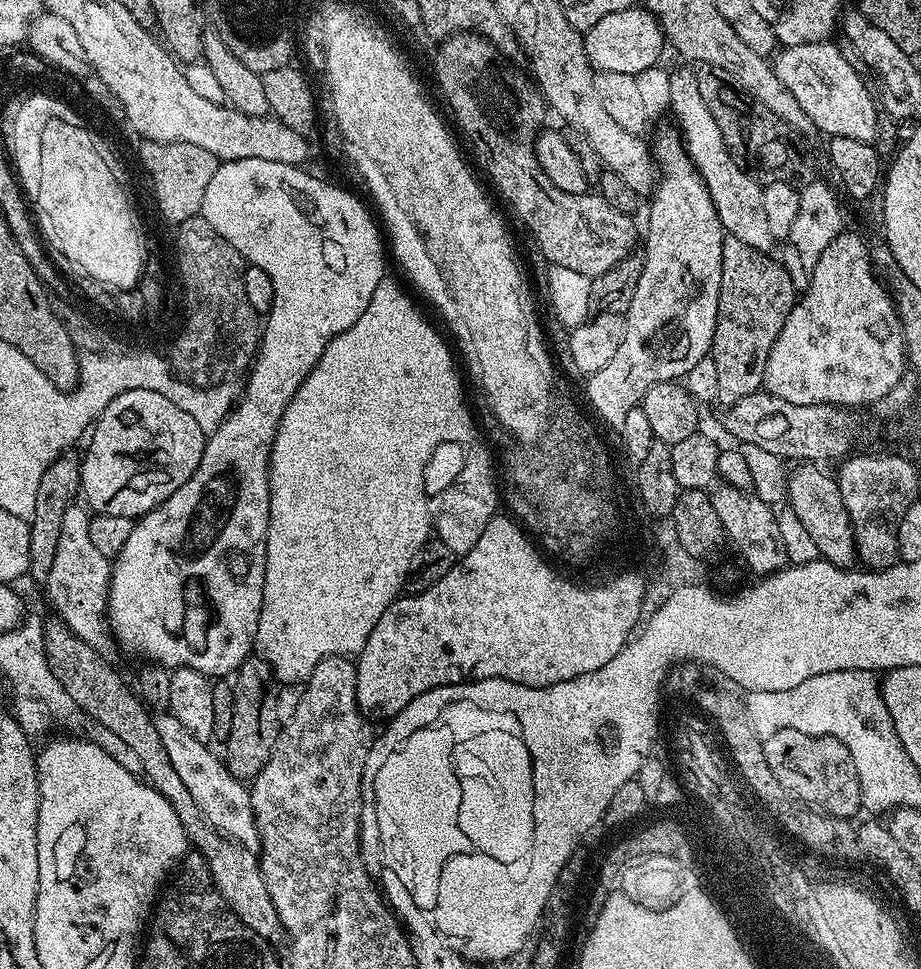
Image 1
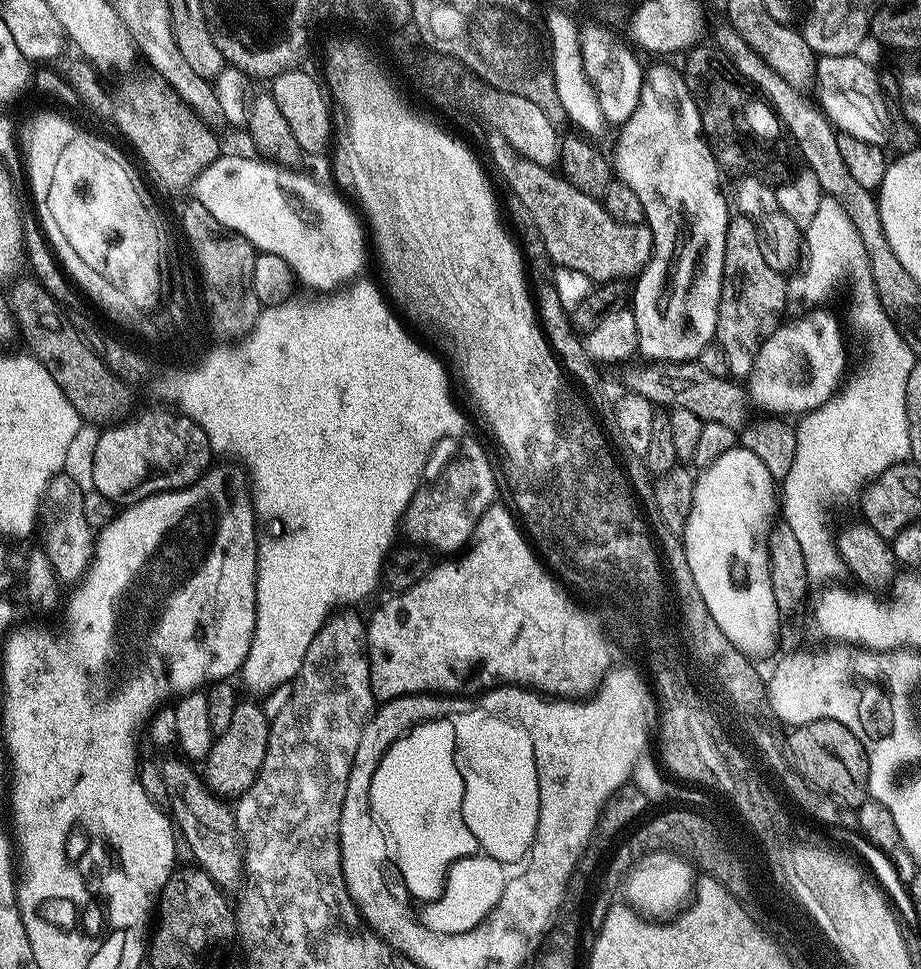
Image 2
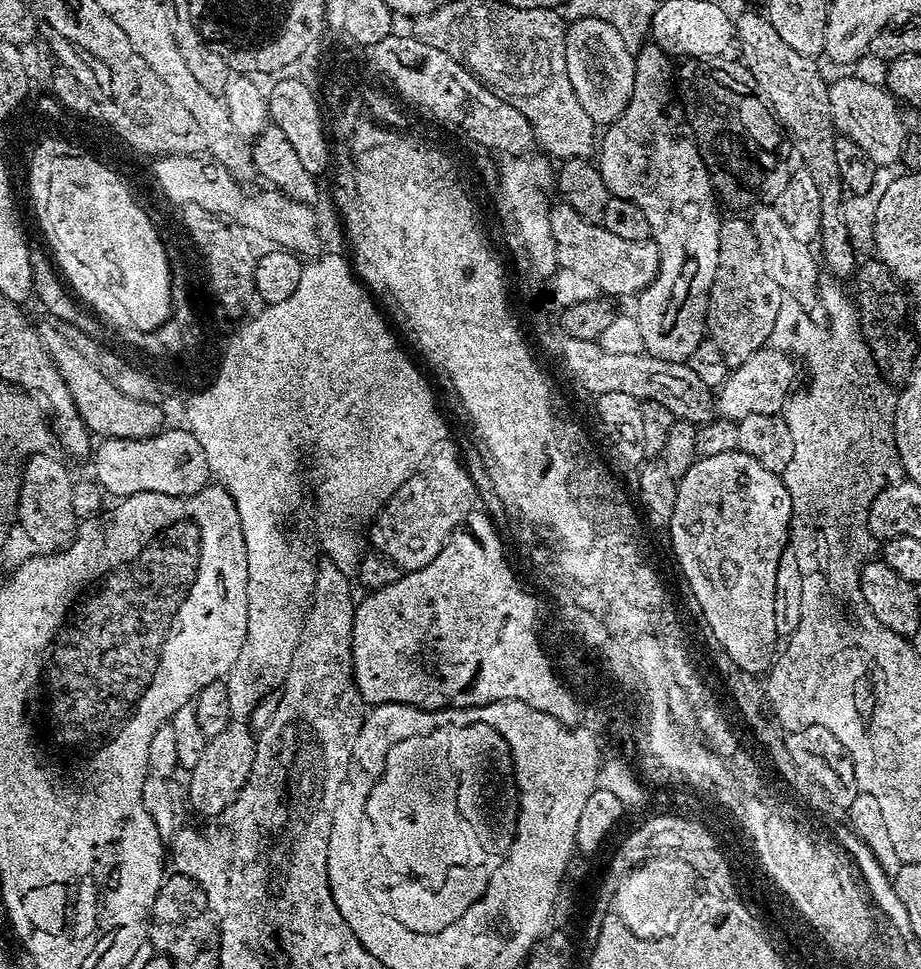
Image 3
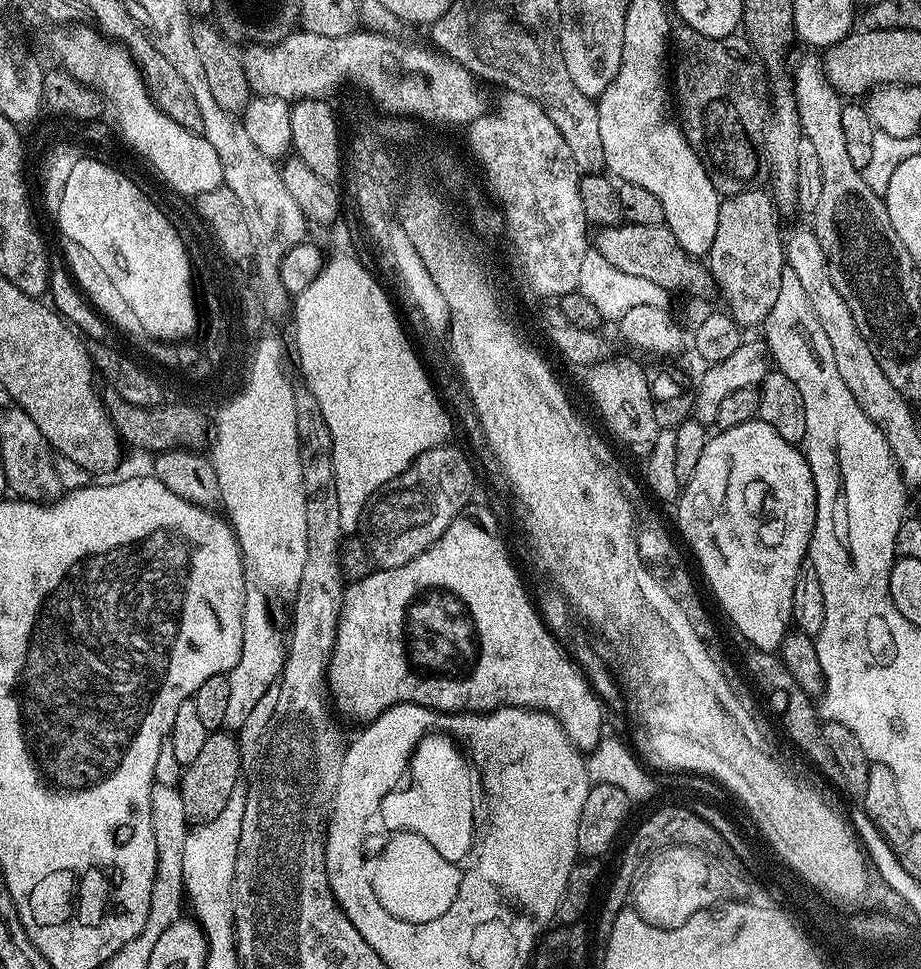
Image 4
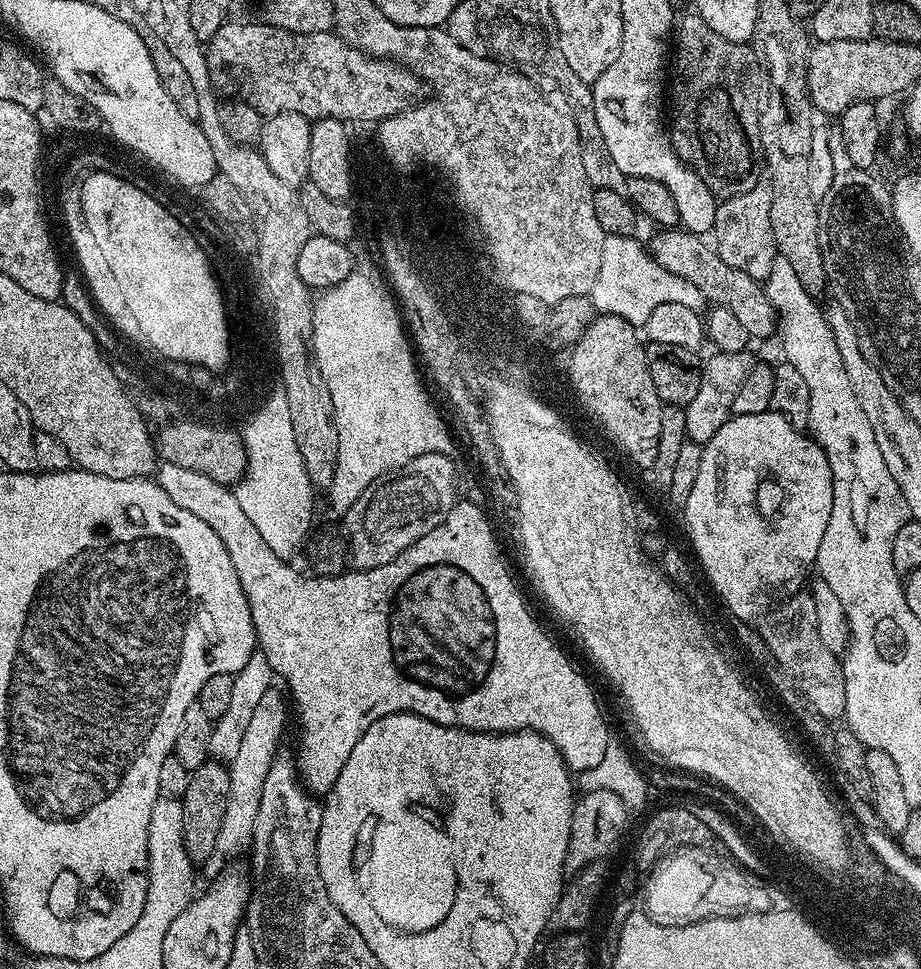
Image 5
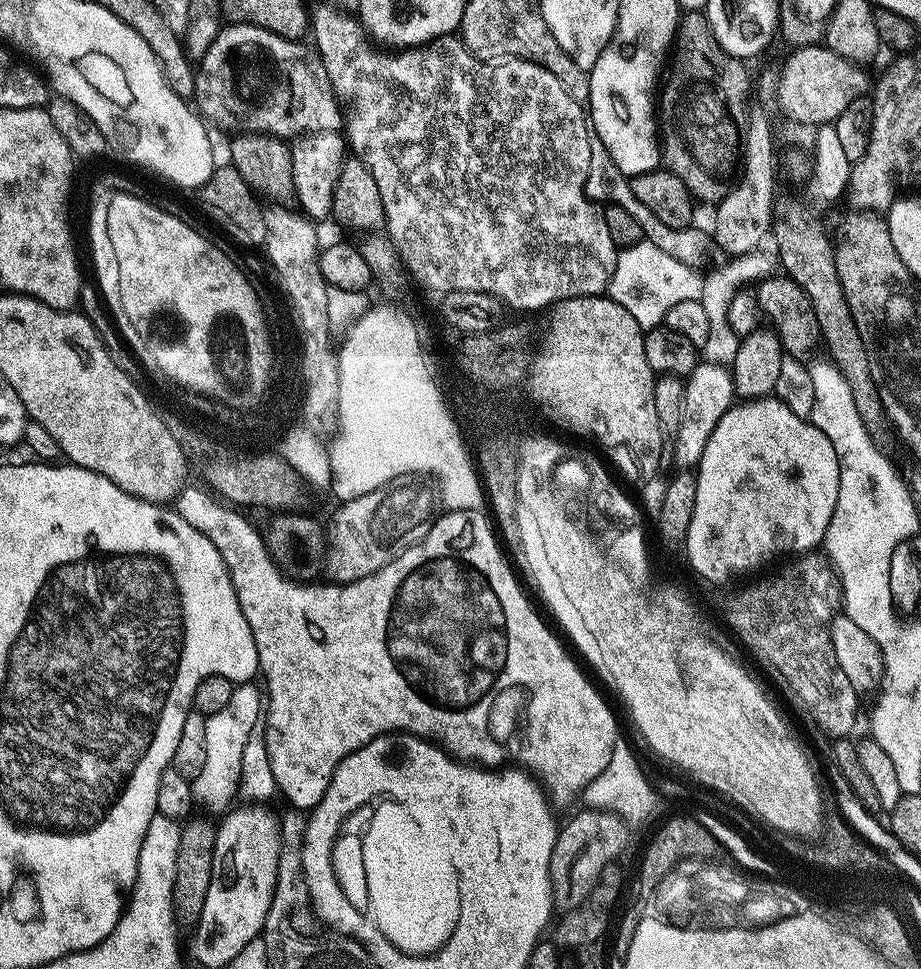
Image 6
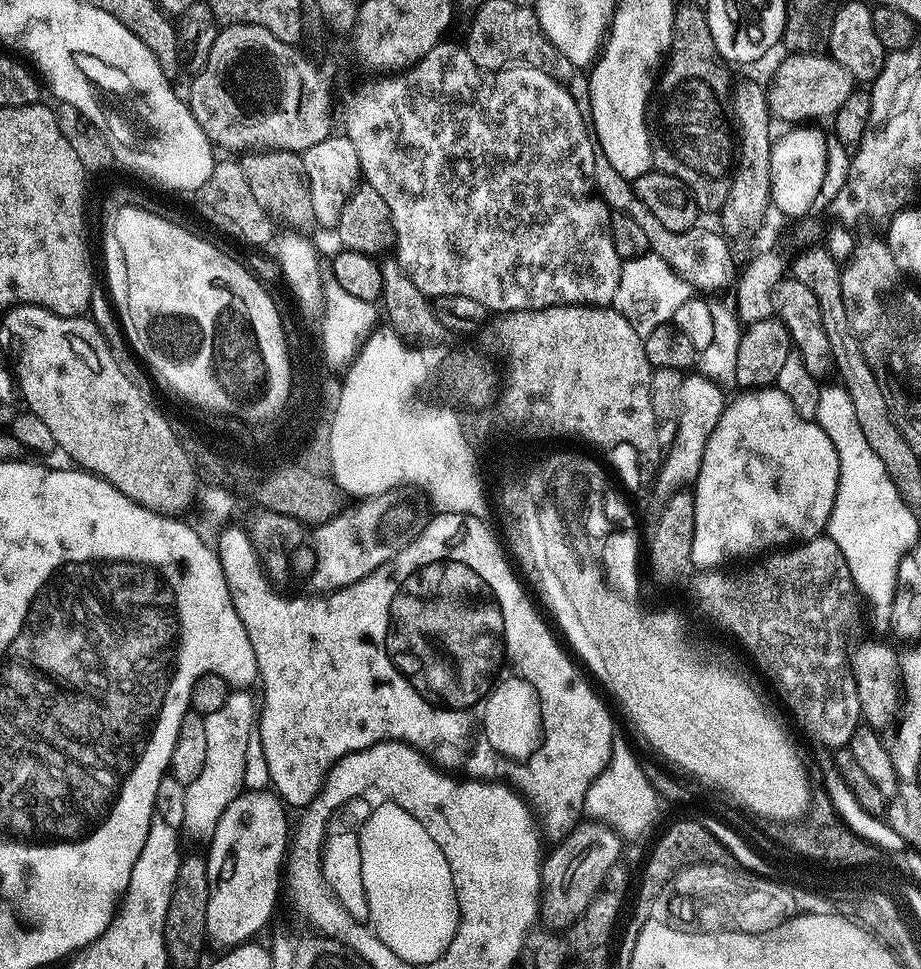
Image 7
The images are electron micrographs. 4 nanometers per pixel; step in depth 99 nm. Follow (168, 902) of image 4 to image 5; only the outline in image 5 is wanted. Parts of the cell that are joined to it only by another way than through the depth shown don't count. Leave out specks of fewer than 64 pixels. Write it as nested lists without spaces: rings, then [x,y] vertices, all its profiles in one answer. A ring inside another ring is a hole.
[[[160,796],[150,810],[152,826],[148,837],[150,853],[150,883],[146,886],[146,906],[142,906],[142,918],[130,926],[131,932],[160,932],[160,940],[166,938],[168,924],[194,899],[192,892],[193,861],[186,858],[182,842],[182,806],[174,798]]]

